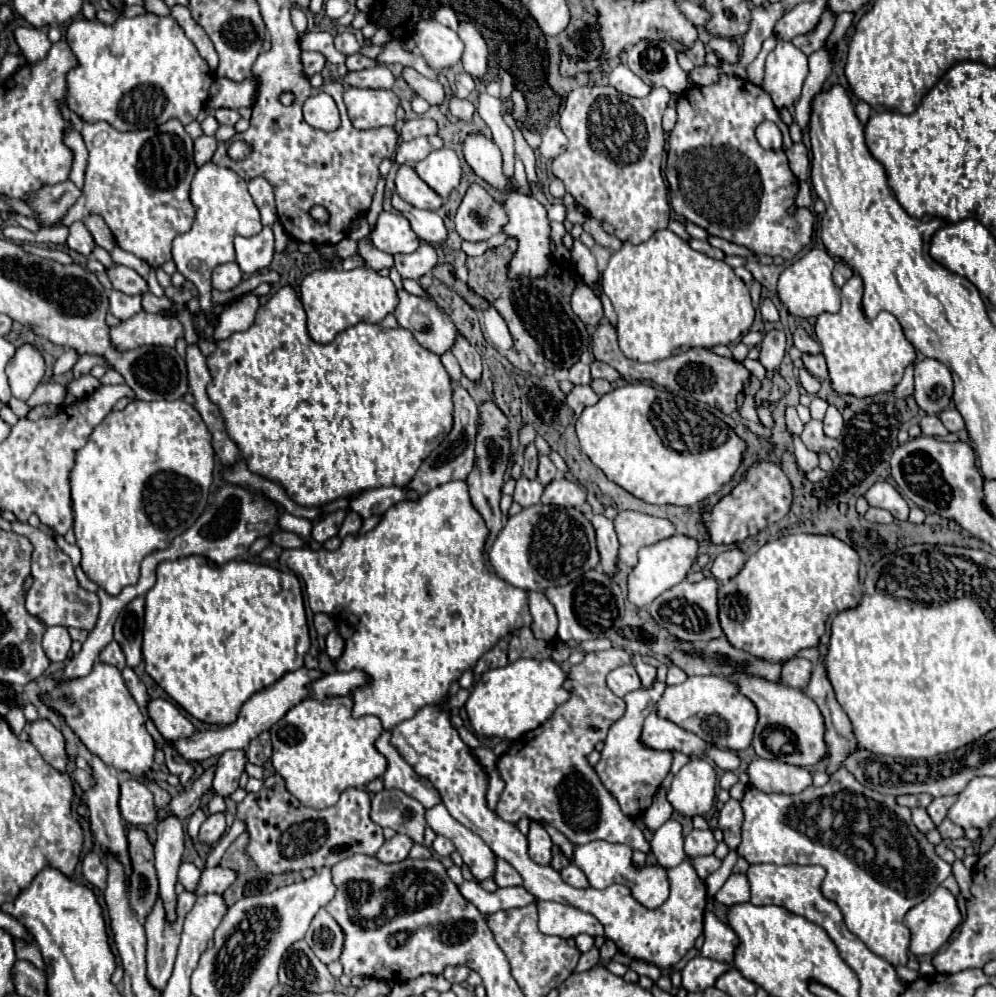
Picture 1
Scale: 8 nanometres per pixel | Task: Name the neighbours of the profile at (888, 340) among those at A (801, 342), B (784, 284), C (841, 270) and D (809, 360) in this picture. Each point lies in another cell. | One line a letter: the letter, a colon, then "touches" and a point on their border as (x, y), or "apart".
A: touches (818, 342)
B: touches (833, 312)
C: touches (846, 281)
D: touches (826, 364)

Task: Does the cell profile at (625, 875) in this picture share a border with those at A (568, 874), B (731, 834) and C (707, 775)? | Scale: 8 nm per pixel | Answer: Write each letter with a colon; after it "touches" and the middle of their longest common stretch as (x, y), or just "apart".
A: touches (582, 871)
B: apart
C: apart

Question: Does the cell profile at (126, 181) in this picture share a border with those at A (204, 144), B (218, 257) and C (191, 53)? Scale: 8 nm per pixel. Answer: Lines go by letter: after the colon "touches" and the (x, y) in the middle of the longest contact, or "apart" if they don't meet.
A: touches (193, 155)
B: touches (195, 214)
C: touches (127, 130)

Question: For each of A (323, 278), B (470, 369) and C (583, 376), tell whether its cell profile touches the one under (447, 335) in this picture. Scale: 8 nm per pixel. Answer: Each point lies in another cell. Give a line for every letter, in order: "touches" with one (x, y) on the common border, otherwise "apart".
A: touches (397, 302)
B: touches (454, 340)
C: apart

